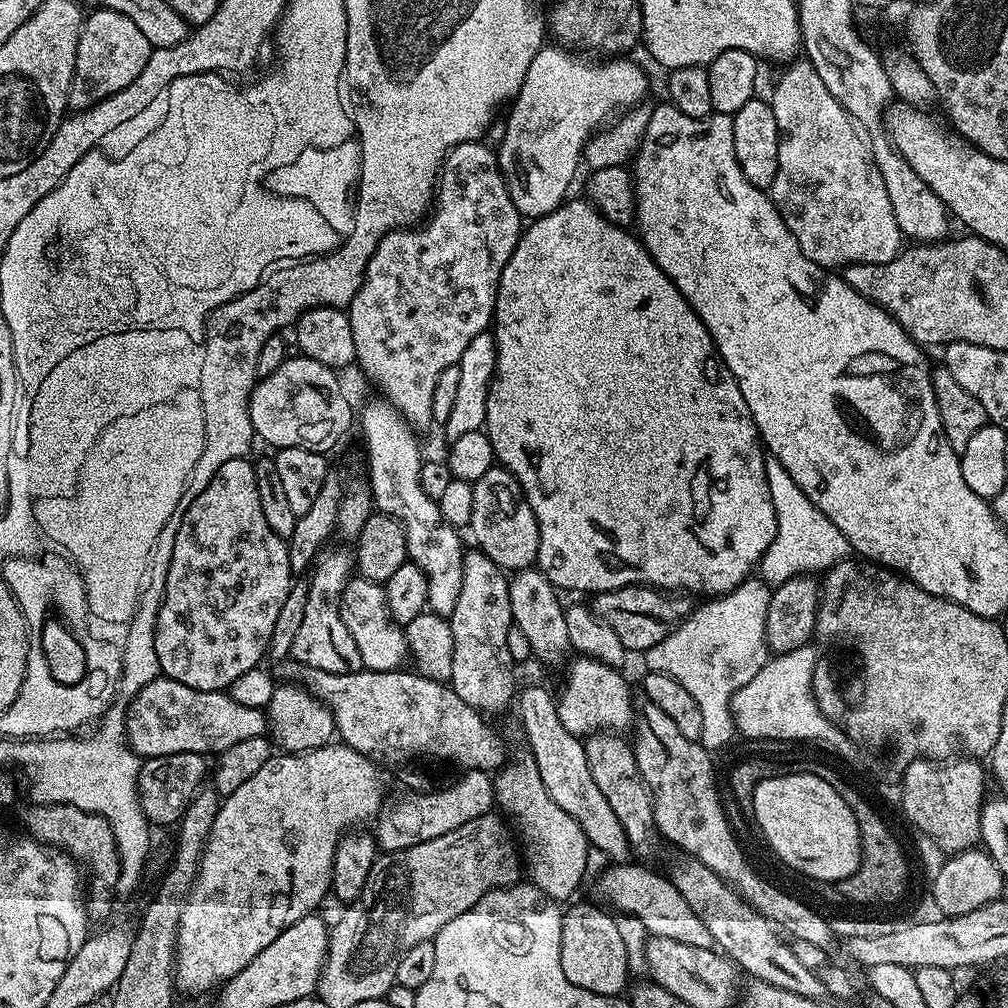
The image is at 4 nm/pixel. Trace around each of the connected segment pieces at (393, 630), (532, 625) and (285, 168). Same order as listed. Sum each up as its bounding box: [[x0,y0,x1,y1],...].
[[340,578,409,672],[508,567,569,664],[256,125,360,246]]

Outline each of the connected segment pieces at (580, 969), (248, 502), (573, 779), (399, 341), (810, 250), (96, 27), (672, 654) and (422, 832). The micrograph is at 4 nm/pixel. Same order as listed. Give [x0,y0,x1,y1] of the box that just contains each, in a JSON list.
[[560,903,630,996],[154,456,294,690],[518,687,630,862],[346,142,522,430],[770,58,902,270],[68,7,154,110],[642,579,772,750],[374,772,494,852]]

